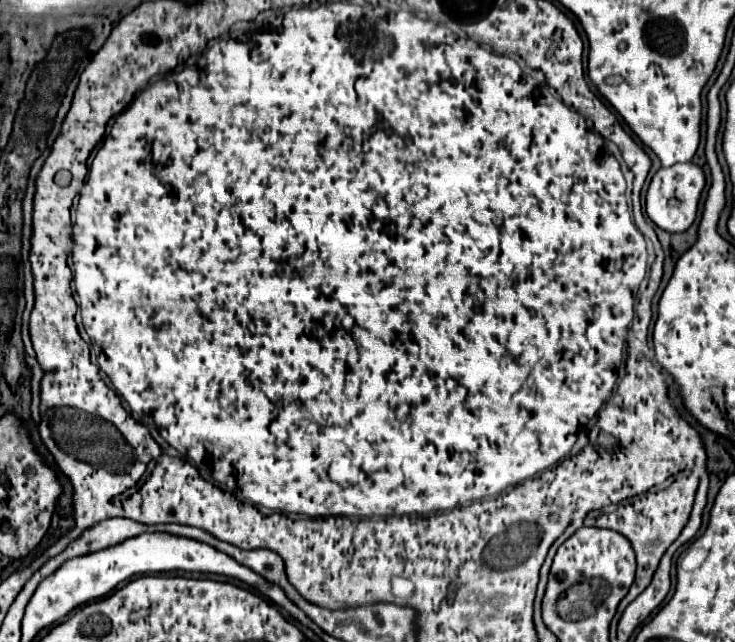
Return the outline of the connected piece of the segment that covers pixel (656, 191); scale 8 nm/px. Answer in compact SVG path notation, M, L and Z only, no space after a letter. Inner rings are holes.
M679 163L669 169L659 169L649 185L647 191L647 215L649 219L663 231L669 233L683 233L687 231L695 217L697 217L697 207L701 193L705 189L705 173L701 167L693 163Z

